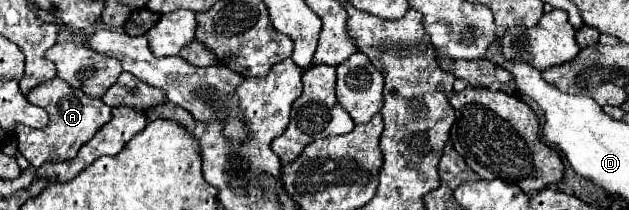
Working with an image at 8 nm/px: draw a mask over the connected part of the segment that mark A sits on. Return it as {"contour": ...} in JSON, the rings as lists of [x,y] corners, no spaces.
{"contour":[[[53,78],[49,82],[43,82],[41,86],[33,88],[27,94],[27,100],[35,106],[41,106],[49,114],[49,124],[43,130],[33,130],[29,126],[17,126],[17,142],[19,152],[29,160],[31,166],[39,168],[43,162],[65,162],[71,160],[79,148],[95,136],[95,132],[111,120],[111,108],[97,98],[89,98],[81,90],[71,88],[65,80]]]}

